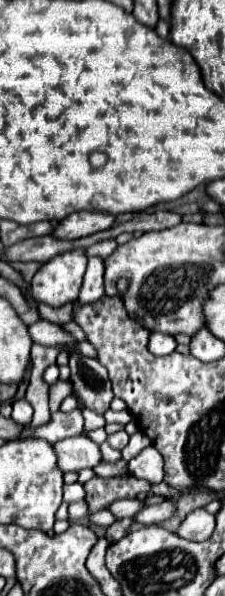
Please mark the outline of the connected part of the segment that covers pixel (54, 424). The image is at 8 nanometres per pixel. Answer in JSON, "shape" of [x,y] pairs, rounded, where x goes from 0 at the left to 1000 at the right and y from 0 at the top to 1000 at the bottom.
{"shape":[[[351,683],[320,691],[244,691],[218,705],[218,711],[138,721],[129,715],[102,721],[93,735],[129,735],[129,732],[164,732],[164,735],[200,735],[218,745],[244,745],[280,735],[364,730],[373,703]]]}

